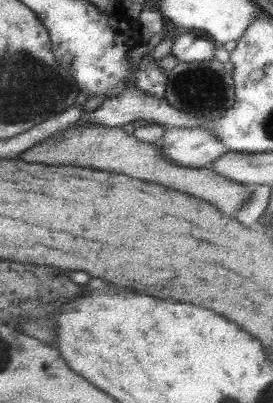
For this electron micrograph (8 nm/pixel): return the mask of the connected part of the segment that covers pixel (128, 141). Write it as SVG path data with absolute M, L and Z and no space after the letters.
M97 123L79 125L74 129L59 133L59 136L49 136L31 148L31 152L23 152L17 156L17 160L25 162L39 162L39 164L55 164L55 166L83 166L83 168L99 168L99 170L111 170L127 176L135 176L141 180L159 182L163 186L179 188L181 192L189 192L195 196L201 196L205 200L211 200L217 208L223 208L223 212L231 214L233 210L241 208L247 202L253 187L245 186L237 181L229 180L208 167L193 168L179 166L169 160L157 142L147 144L132 134L127 134L122 127L108 127Z

